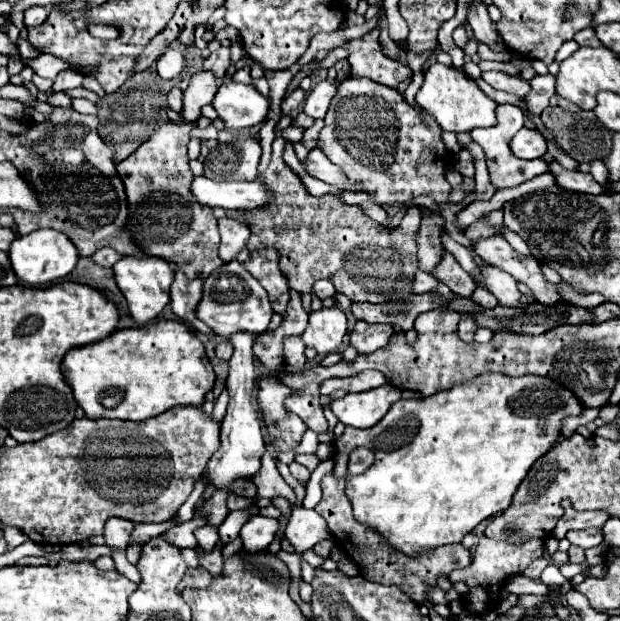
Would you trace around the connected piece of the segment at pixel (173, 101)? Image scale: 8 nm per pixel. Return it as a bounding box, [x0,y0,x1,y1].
[167,89,183,113]

